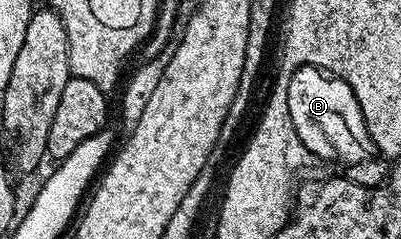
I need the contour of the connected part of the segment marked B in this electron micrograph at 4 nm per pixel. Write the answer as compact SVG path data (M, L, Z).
M302 65L295 69L288 78L288 110L298 139L302 139L306 151L313 158L321 157L324 161L344 160L344 163L351 163L363 157L377 156L376 144L372 142L372 136L364 122L362 107L350 83L346 83L333 73L328 73L325 69L315 69L313 65Z

